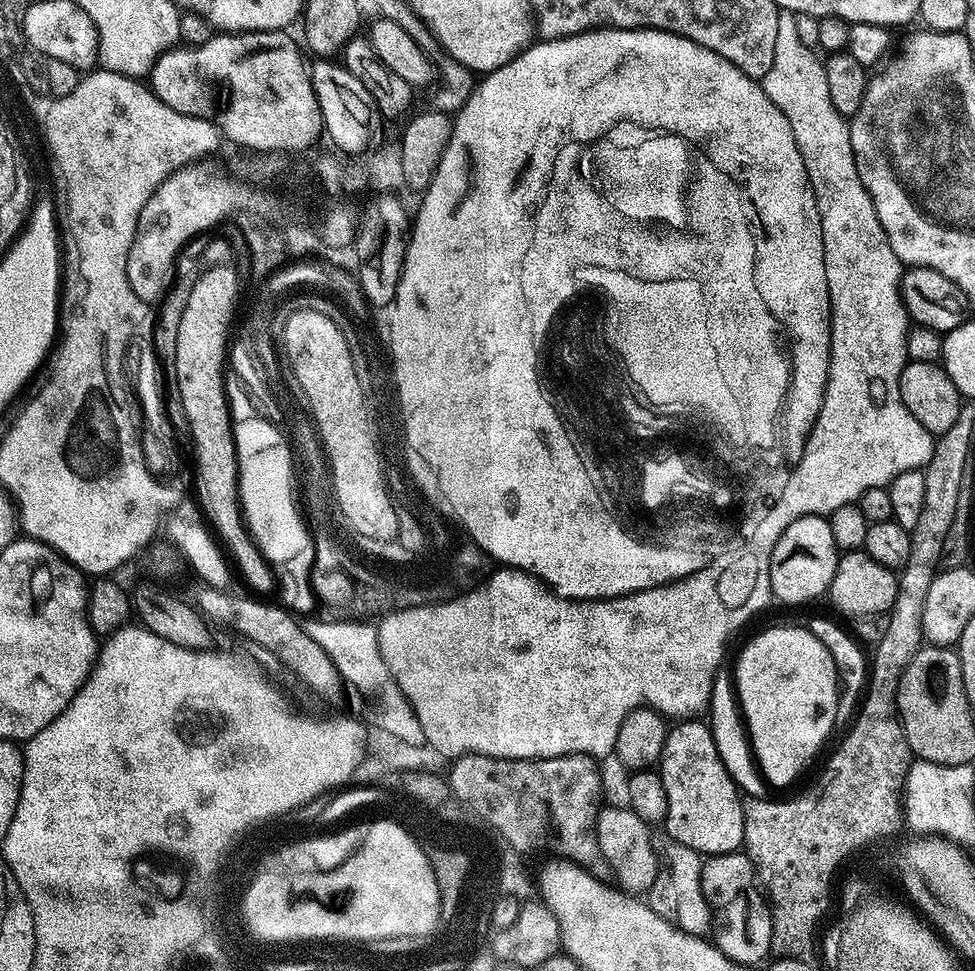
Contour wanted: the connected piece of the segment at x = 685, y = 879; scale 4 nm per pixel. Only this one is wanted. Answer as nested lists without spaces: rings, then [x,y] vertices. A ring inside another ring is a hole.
[[[667,834],[653,835],[652,848],[656,851],[658,867],[654,886],[650,886],[646,893],[646,903],[654,910],[654,914],[668,920],[682,931],[695,936],[704,936],[712,923],[712,910],[702,894],[701,853],[690,850],[690,846],[682,846],[682,842],[670,838]]]

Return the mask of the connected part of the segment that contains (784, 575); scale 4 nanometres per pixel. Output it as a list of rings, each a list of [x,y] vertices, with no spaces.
[[[807,516],[798,518],[798,522],[790,522],[782,538],[778,538],[778,546],[774,546],[774,554],[770,558],[773,597],[784,604],[808,604],[819,596],[823,597],[832,584],[837,559],[834,534],[830,534],[825,517]]]

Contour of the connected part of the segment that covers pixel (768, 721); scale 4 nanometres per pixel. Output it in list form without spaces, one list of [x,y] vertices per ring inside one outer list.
[[[806,626],[768,628],[741,650],[734,689],[760,774],[773,789],[794,783],[836,728],[841,687],[830,650]]]

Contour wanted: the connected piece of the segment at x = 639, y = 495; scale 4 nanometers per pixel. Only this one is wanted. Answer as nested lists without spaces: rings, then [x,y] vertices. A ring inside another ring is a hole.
[[[598,28],[577,36],[564,36],[560,40],[541,39],[525,48],[510,62],[506,62],[506,66],[487,73],[481,80],[484,81],[481,84],[479,81],[473,87],[470,98],[466,98],[460,111],[455,113],[450,142],[442,154],[442,162],[438,162],[438,170],[430,186],[419,197],[420,209],[414,212],[414,219],[410,224],[410,239],[404,252],[404,269],[398,282],[396,299],[390,308],[391,315],[402,318],[402,326],[396,326],[396,362],[406,368],[399,384],[405,394],[410,396],[410,401],[404,408],[408,408],[408,432],[412,432],[412,444],[416,444],[420,452],[428,452],[432,460],[444,460],[444,464],[440,464],[444,488],[452,493],[456,503],[454,508],[460,508],[455,519],[468,527],[468,532],[472,535],[469,537],[497,565],[529,572],[537,580],[542,580],[555,589],[560,596],[569,596],[572,600],[609,600],[615,596],[625,596],[659,584],[669,584],[672,580],[680,580],[704,569],[722,554],[736,550],[742,538],[753,537],[759,523],[768,519],[777,507],[778,492],[782,490],[782,484],[787,479],[787,470],[798,470],[800,456],[794,451],[794,446],[802,446],[802,437],[810,432],[809,427],[820,405],[821,391],[828,376],[830,362],[832,307],[830,290],[826,286],[822,218],[818,214],[818,202],[808,181],[802,154],[798,154],[798,146],[794,142],[794,134],[790,130],[790,124],[786,122],[786,116],[782,114],[782,110],[778,110],[778,106],[774,106],[774,102],[770,102],[757,81],[742,74],[742,70],[738,70],[734,62],[726,62],[726,58],[714,54],[714,50],[706,50],[706,46],[698,46],[698,42],[690,38],[682,38],[678,34],[663,32],[657,28]],[[684,356],[696,356],[696,360],[700,360],[700,364],[704,364],[708,372],[700,374],[702,378],[694,378],[694,398],[672,400],[672,364],[680,364]],[[788,427],[796,428],[795,440],[792,436],[788,437]]]

